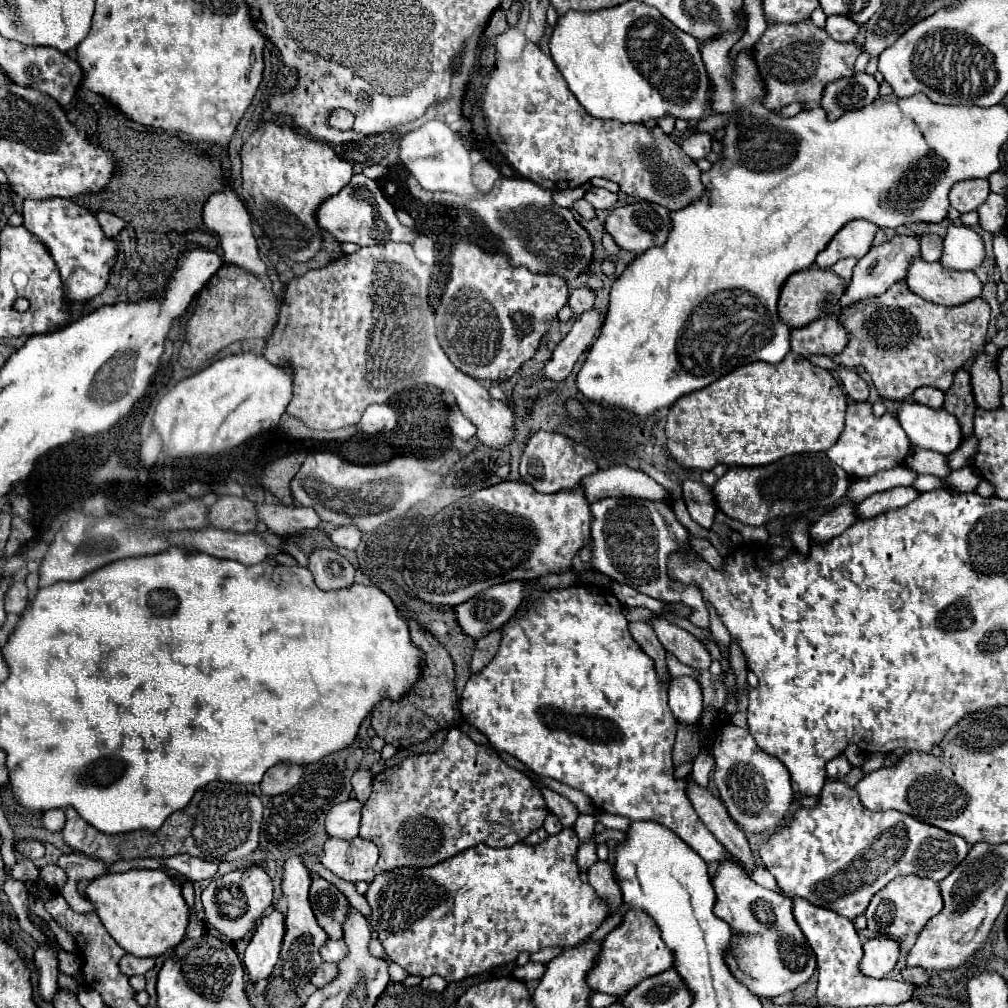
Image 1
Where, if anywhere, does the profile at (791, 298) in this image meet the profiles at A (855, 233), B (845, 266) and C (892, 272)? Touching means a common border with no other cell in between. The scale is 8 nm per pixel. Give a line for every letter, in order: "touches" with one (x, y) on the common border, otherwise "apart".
A: touches (821, 268)
B: touches (837, 275)
C: touches (841, 296)

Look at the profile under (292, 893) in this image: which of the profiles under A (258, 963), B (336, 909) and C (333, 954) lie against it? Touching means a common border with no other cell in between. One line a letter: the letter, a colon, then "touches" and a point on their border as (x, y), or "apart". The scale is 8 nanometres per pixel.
A: touches (282, 939)
B: touches (313, 911)
C: touches (320, 948)

